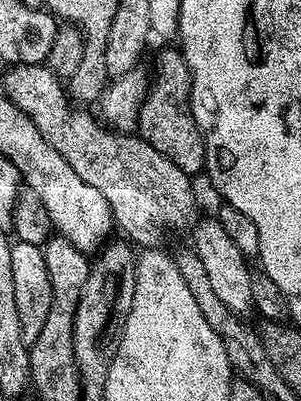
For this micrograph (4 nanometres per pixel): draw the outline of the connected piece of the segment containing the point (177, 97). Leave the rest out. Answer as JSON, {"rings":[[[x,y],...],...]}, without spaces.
{"rings":[[[180,50],[165,51],[157,59],[157,76],[152,76],[149,90],[139,109],[137,131],[163,157],[175,161],[183,173],[200,176],[205,170],[205,136],[197,127],[193,110],[189,108],[189,94],[193,74]]]}

